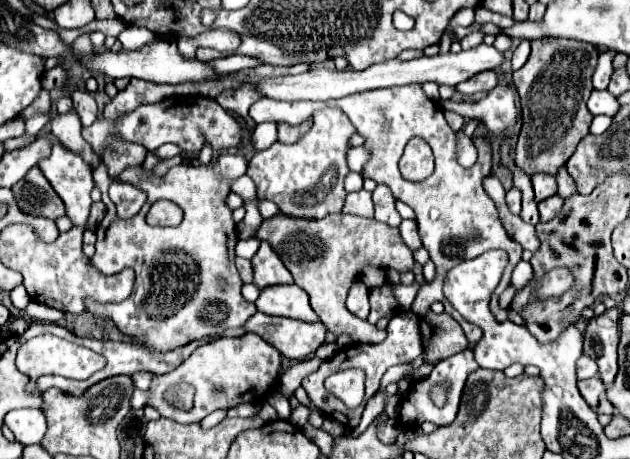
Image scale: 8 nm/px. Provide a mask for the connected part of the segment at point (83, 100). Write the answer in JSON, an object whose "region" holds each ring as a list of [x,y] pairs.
{"region":[[[74,92],[72,100],[74,100],[74,106],[78,108],[78,116],[82,120],[82,126],[90,126],[98,116],[94,96],[90,92]]]}

